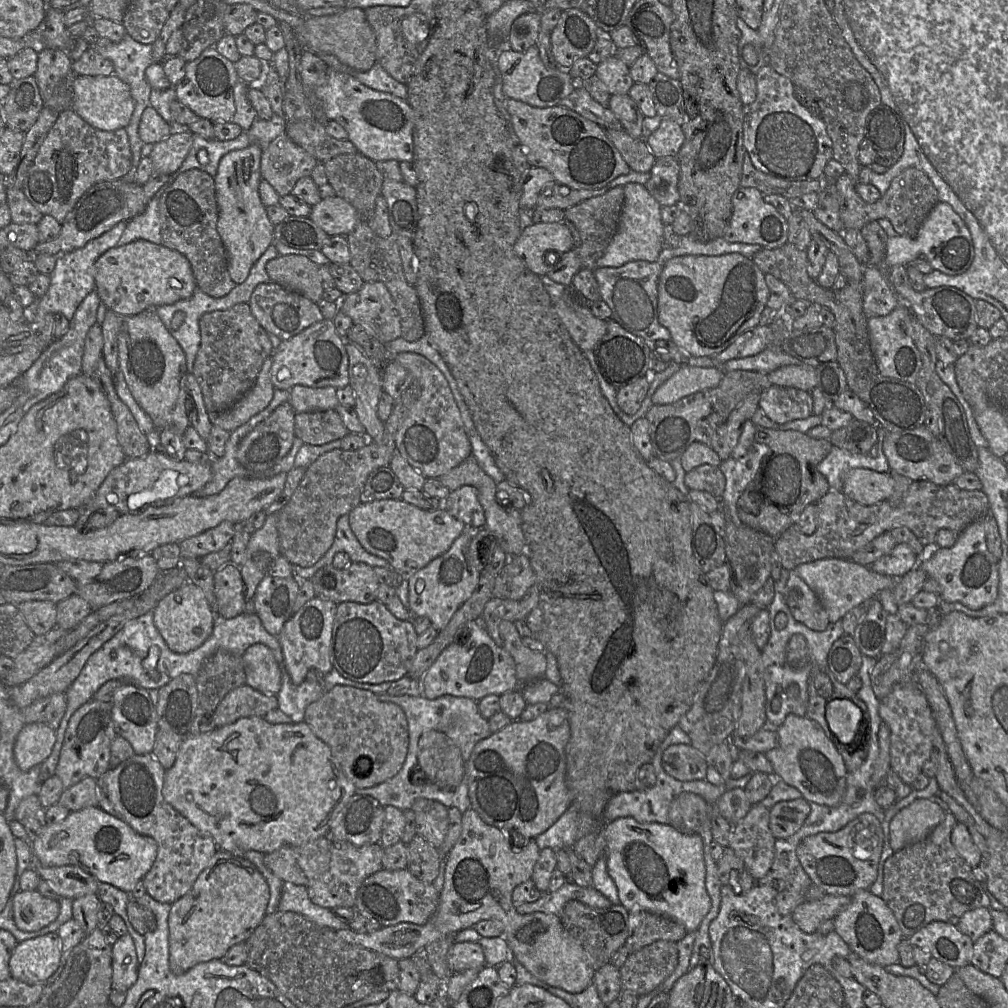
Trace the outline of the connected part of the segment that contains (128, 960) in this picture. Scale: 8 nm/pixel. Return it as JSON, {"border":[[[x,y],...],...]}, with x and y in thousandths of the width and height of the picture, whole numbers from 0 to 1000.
{"border":[[[118,929],[111,938],[111,982],[124,985],[136,973],[137,960],[132,931]]]}

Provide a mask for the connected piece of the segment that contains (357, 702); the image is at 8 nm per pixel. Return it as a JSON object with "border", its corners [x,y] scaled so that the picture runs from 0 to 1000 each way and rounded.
{"border":[[[332,680],[305,700],[302,716],[327,741],[353,783],[368,782],[391,771],[403,753],[406,731],[401,705],[392,697],[377,695],[368,686]]]}

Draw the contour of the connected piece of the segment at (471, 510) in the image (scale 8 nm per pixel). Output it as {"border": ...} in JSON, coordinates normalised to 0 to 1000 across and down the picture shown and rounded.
{"border":[[[459,481],[447,487],[438,498],[438,504],[459,518],[464,525],[473,526],[481,523],[481,510],[474,497],[473,486],[466,481]]]}

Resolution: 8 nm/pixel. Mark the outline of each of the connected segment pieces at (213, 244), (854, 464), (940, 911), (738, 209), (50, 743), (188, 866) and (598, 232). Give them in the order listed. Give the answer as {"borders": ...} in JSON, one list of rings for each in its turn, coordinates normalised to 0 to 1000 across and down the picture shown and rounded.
{"borders":[[[[197,168],[179,173],[158,198],[161,243],[179,250],[188,260],[195,285],[211,296],[224,294],[235,282],[227,272],[223,244],[215,229],[213,179]]],[[[870,423],[869,427],[871,431],[869,453],[845,449],[826,442],[822,450],[811,461],[812,467],[820,474],[824,485],[835,487],[838,470],[846,464],[859,464],[874,469],[884,467],[877,446],[875,447],[880,428],[875,423]]],[[[939,805],[937,813],[917,833],[887,845],[877,855],[874,891],[885,903],[898,932],[926,914],[948,919],[957,905],[983,900],[974,875],[969,873],[965,861],[944,837],[943,825],[949,815]]],[[[734,186],[726,197],[727,208],[717,237],[722,240],[748,242],[768,247],[782,241],[782,218],[768,204],[757,198],[757,192],[749,187]]],[[[43,717],[25,718],[19,726],[14,750],[18,761],[28,765],[40,759],[51,748],[56,735],[56,725]]],[[[133,748],[96,772],[97,801],[125,815],[139,828],[151,830],[156,836],[156,849],[142,874],[145,885],[154,893],[171,897],[189,883],[197,867],[205,860],[217,842],[211,831],[190,818],[162,792],[165,764],[151,748]]],[[[618,185],[605,188],[600,192],[581,197],[560,209],[561,218],[566,220],[573,230],[573,243],[567,247],[571,250],[577,266],[589,268],[592,259],[612,230],[614,217],[619,201]]]]}

